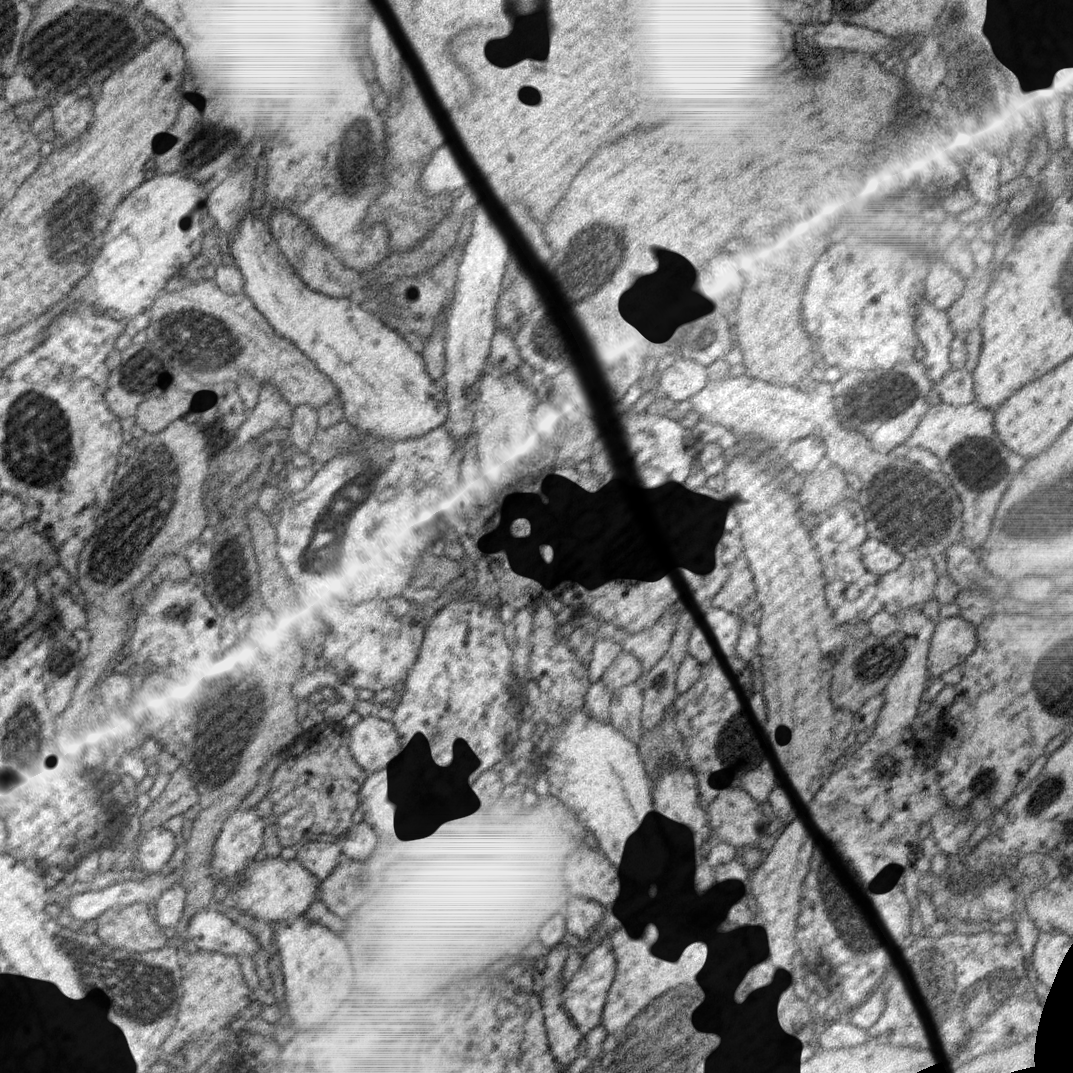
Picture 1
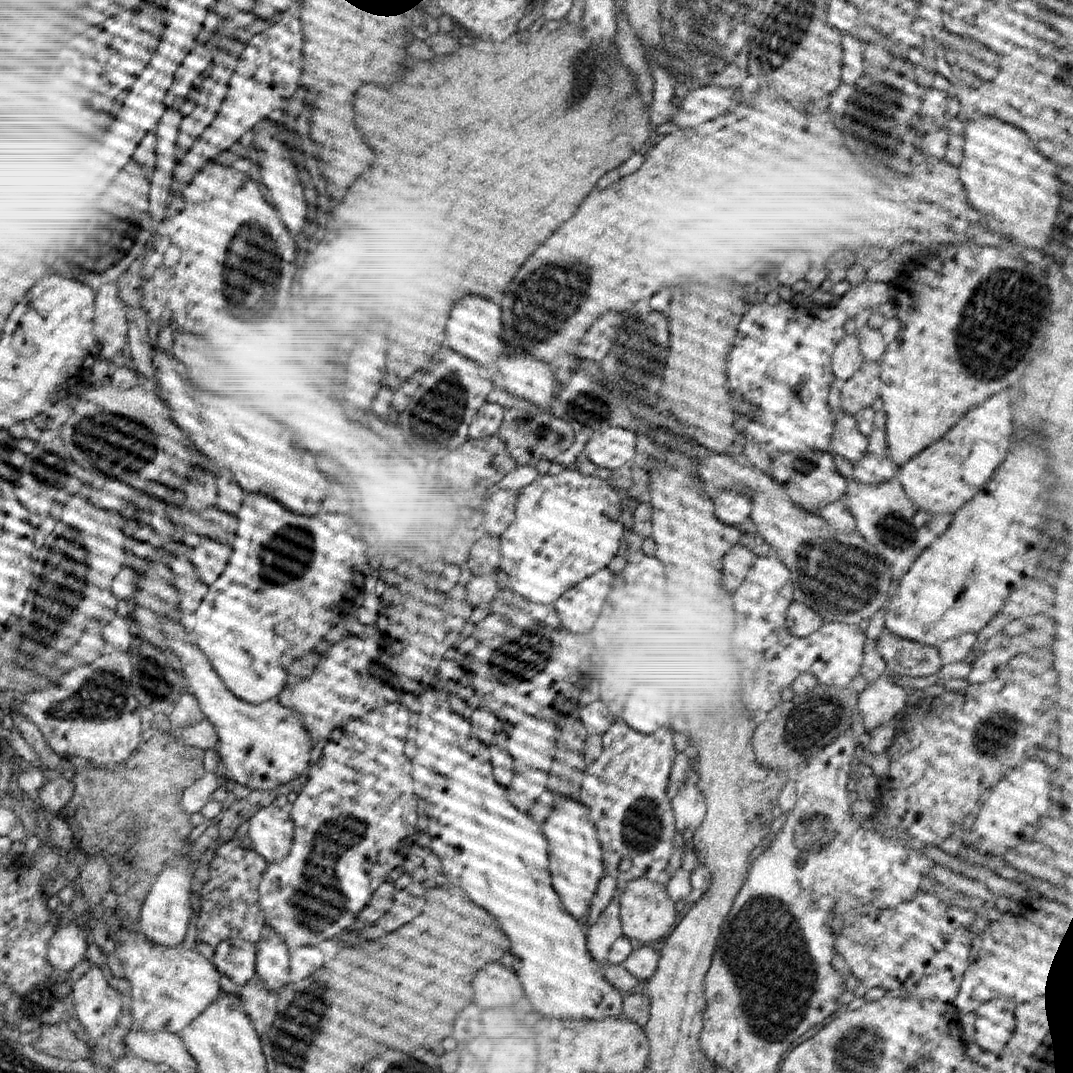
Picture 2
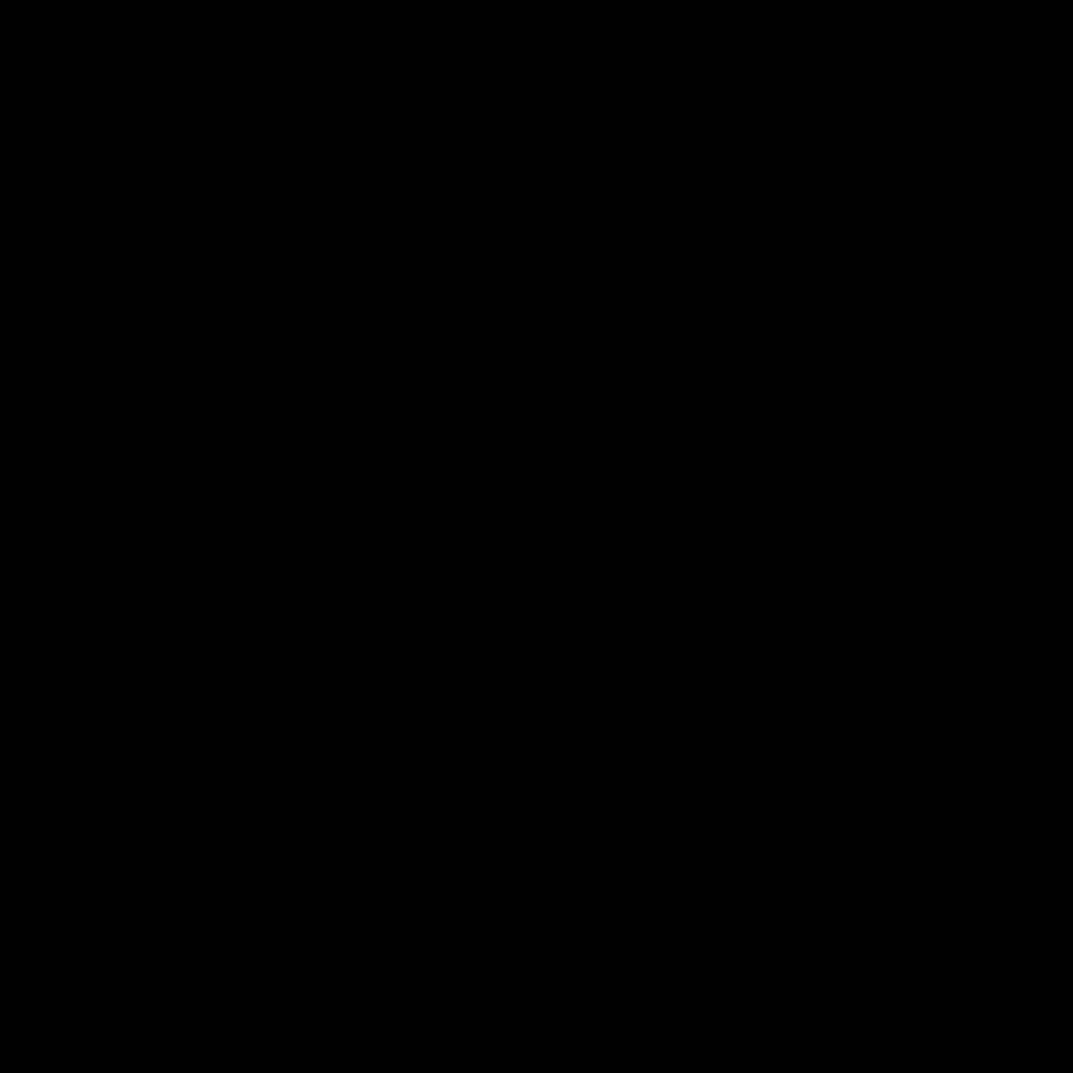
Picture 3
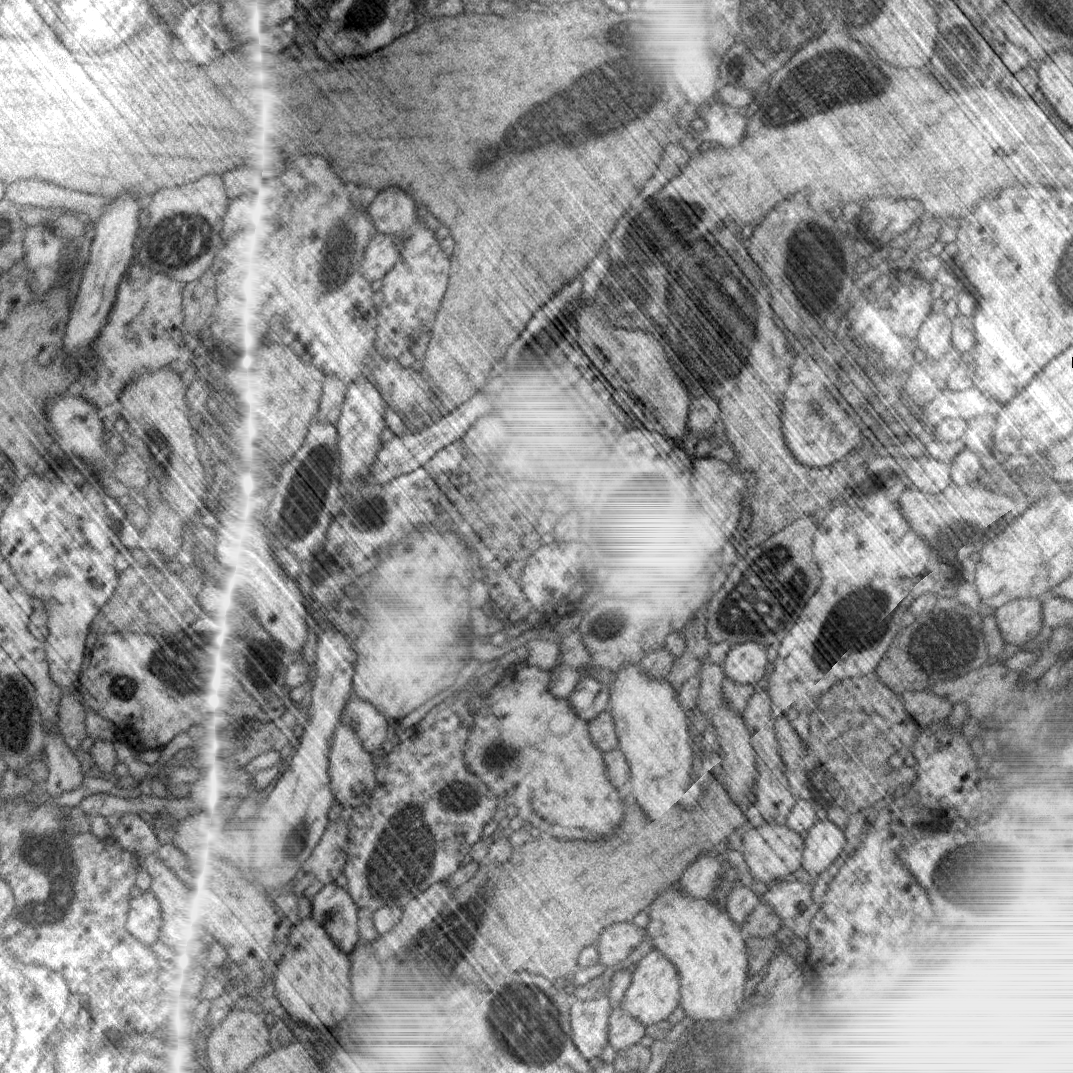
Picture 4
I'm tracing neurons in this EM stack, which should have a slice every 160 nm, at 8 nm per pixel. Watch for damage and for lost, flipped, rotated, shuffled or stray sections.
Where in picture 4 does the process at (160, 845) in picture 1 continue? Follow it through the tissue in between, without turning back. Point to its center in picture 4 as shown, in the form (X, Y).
(144, 911)

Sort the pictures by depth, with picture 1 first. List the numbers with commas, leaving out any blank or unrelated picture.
1, 2, 4

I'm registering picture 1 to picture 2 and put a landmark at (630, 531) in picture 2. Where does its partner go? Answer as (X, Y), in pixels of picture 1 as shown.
(700, 463)

